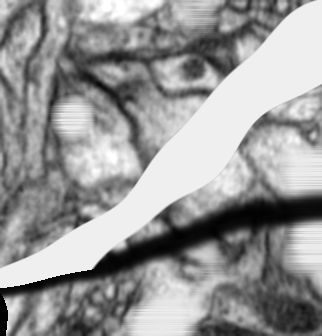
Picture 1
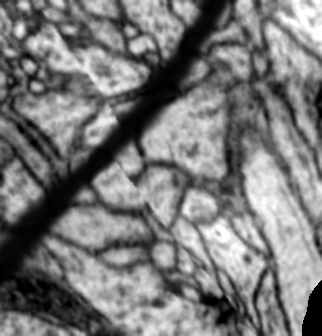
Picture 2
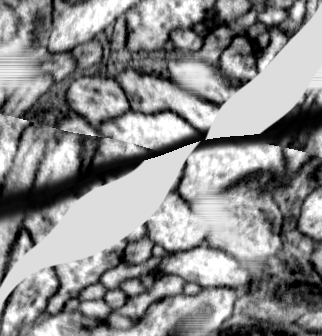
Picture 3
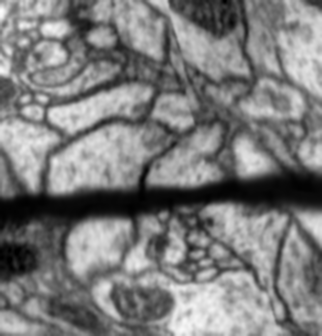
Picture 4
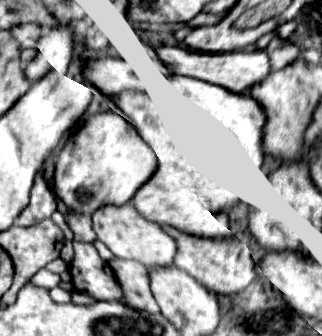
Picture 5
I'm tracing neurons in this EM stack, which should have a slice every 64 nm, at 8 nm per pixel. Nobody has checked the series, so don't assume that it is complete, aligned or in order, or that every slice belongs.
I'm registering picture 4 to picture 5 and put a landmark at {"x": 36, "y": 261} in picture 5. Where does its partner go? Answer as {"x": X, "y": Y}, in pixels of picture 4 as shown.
{"x": 232, "y": 236}

